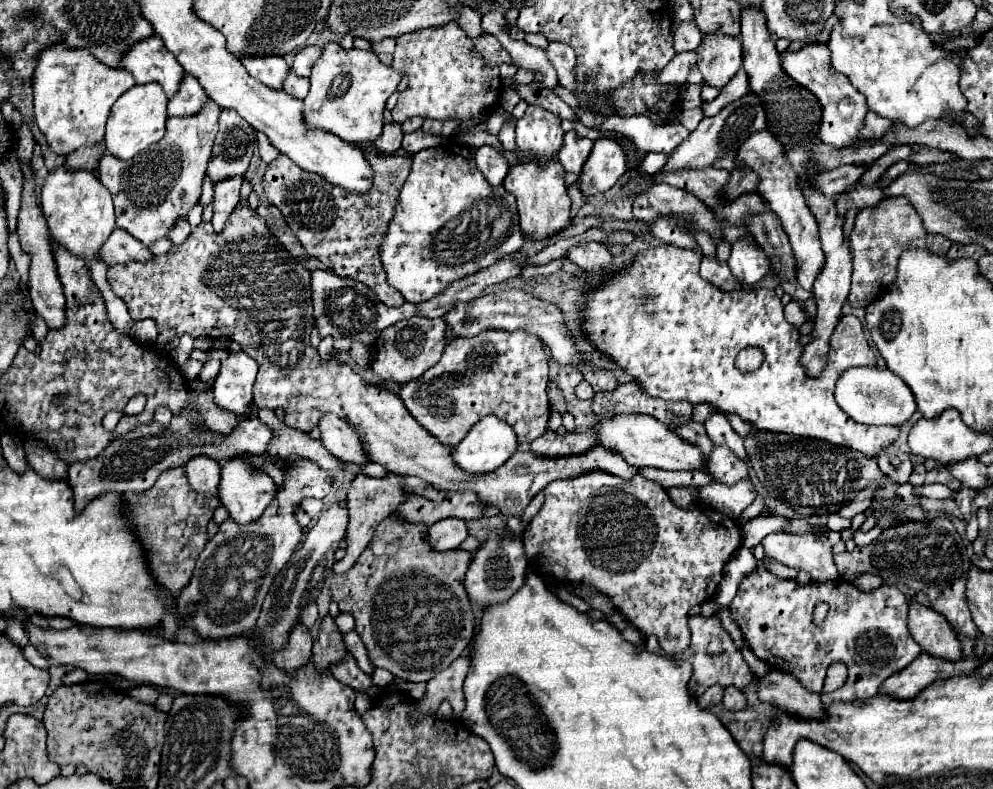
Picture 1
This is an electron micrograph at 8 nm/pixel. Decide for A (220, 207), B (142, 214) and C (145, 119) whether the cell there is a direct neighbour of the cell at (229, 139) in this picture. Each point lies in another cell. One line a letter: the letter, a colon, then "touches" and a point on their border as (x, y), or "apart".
A: touches (229, 177)
B: touches (213, 142)
C: apart

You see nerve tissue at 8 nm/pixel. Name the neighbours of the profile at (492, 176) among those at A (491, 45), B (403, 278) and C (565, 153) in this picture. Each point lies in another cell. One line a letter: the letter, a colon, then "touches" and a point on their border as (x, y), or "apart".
A: apart
B: touches (483, 173)
C: apart

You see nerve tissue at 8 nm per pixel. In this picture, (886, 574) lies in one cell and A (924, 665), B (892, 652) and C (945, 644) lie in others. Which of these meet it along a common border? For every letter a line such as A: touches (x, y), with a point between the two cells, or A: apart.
A: apart
B: touches (893, 585)
C: touches (944, 618)

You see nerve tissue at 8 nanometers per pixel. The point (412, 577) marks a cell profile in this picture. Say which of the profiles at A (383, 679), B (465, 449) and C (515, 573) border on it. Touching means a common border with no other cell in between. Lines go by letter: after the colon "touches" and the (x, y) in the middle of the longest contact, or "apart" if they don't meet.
A: touches (389, 671)
B: apart
C: touches (464, 579)

